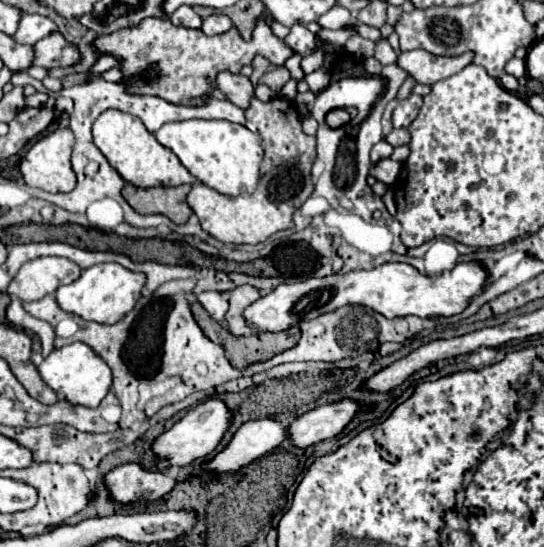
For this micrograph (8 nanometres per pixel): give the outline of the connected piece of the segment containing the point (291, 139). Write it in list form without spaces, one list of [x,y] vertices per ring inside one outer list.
[[[254,96],[244,112],[246,128],[258,132],[264,146],[264,162],[260,168],[264,174],[256,192],[230,198],[202,182],[196,182],[188,194],[188,204],[200,218],[202,228],[224,244],[260,244],[268,236],[290,228],[294,210],[298,210],[314,192],[310,170],[316,160],[316,138],[302,132],[302,118],[296,104],[282,98],[262,102]]]

